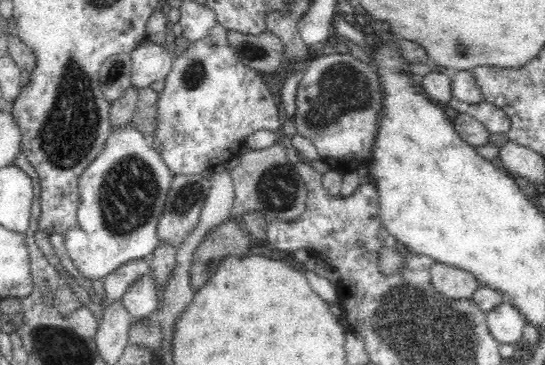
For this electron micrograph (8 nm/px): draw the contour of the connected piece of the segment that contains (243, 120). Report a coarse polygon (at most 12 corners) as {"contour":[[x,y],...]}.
{"contour":[[224,25],[187,42],[151,150],[173,176],[231,165],[282,126],[272,79]]}

